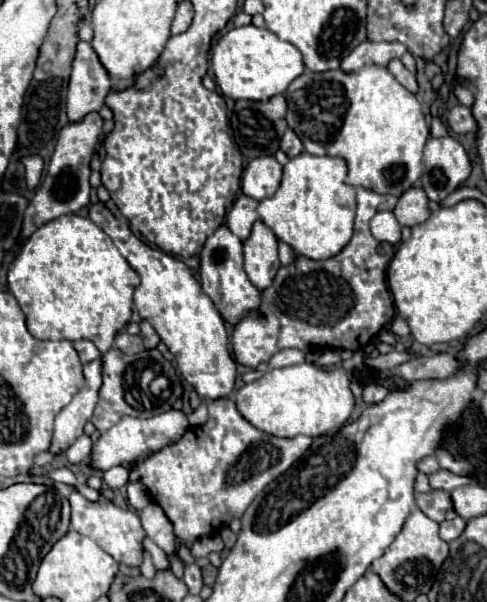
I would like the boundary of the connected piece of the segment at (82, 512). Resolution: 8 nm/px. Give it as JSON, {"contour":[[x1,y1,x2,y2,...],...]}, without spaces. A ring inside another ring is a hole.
{"contour":[[72,492,70,506,72,506,72,516,74,516,72,526,78,534,84,534,84,536,90,536,92,540,96,540,100,544,100,548,106,550,120,564,126,564,126,566,140,566,142,564,142,560,144,560,142,542,146,538,146,532,140,524,138,512,134,512,132,508,120,508,108,498,100,498,98,502,90,502,80,492]]}

